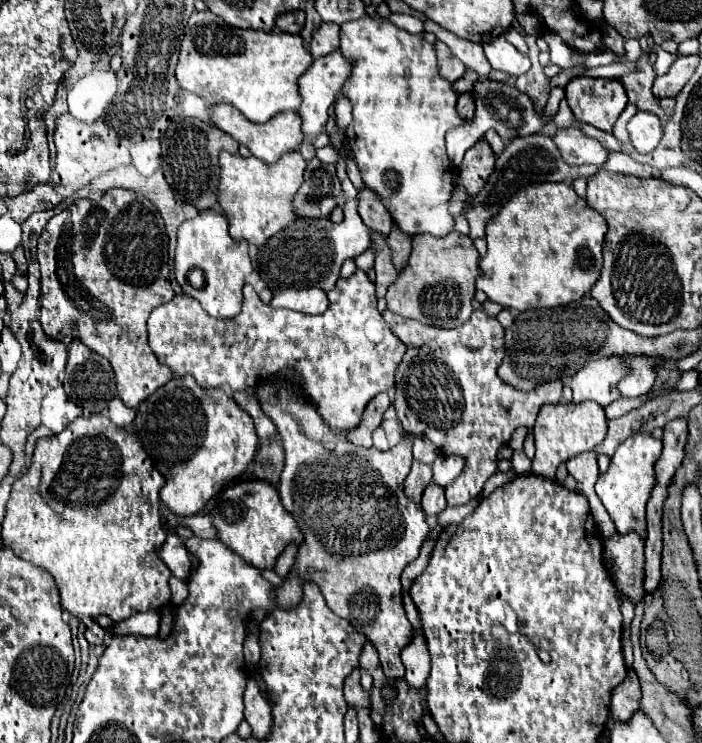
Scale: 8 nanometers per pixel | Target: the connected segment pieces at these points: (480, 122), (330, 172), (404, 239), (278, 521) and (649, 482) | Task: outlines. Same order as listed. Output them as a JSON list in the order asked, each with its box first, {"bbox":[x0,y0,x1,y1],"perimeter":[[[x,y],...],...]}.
[{"bbox":[445,78,550,168],"perimeter":[[[480,78],[478,82],[474,82],[470,94],[474,96],[474,104],[476,104],[474,118],[466,120],[464,126],[452,128],[445,137],[446,152],[455,168],[459,168],[464,152],[466,152],[466,148],[470,148],[474,144],[474,138],[482,138],[488,128],[494,128],[502,136],[502,140],[508,142],[512,138],[528,136],[528,134],[542,130],[550,120],[550,116],[546,112],[536,110],[536,106],[532,106],[532,100],[526,94],[520,94],[520,90],[516,90],[516,86],[508,84],[508,82],[496,82],[496,80]]]},{"bbox":[294,158,340,218],"perimeter":[[[312,158],[304,172],[304,182],[296,192],[294,206],[298,216],[324,218],[336,208],[336,196],[340,194],[340,180],[334,164],[324,164]]]},{"bbox":[388,228,410,272],"perimeter":[[[394,228],[394,232],[388,236],[388,246],[392,250],[392,260],[394,266],[398,268],[398,272],[408,264],[408,254],[410,254],[410,236],[402,234],[398,228]]]},{"bbox":[212,480,304,570],"perimeter":[[[248,480],[228,486],[216,496],[212,516],[218,540],[260,570],[274,568],[284,548],[288,544],[302,544],[304,538],[296,520],[288,514],[288,510],[284,510],[276,486],[264,480]]]},{"bbox":[596,434,662,540],"perimeter":[[[636,434],[622,442],[610,462],[610,468],[598,476],[596,494],[600,496],[604,508],[616,524],[620,534],[638,532],[646,540],[646,502],[652,488],[656,486],[654,464],[662,454],[662,440],[652,438],[650,434]]]}]

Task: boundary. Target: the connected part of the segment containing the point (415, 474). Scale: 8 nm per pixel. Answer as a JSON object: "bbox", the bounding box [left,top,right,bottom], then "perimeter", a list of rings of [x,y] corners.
{"bbox":[404,462,432,504],"perimeter":[[[414,462],[412,470],[406,478],[406,484],[404,484],[404,492],[412,502],[420,504],[420,496],[430,482],[432,482],[432,466],[422,464],[422,462]]]}

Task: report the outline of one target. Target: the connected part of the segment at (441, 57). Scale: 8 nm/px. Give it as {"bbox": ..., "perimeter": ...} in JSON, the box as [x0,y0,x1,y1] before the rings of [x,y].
{"bbox":[436,42,464,82],"perimeter":[[[436,42],[436,56],[438,56],[438,72],[442,74],[442,78],[446,78],[448,82],[456,82],[462,74],[464,74],[464,64],[448,50],[448,46],[444,42]]]}

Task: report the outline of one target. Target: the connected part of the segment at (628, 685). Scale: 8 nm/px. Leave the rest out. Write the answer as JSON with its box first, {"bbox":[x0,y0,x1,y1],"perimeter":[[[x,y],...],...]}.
{"bbox":[610,668,640,722],"perimeter":[[[630,668],[626,680],[612,692],[610,714],[618,718],[618,722],[628,722],[628,718],[632,718],[632,714],[638,708],[640,708],[640,682],[636,672]]]}

